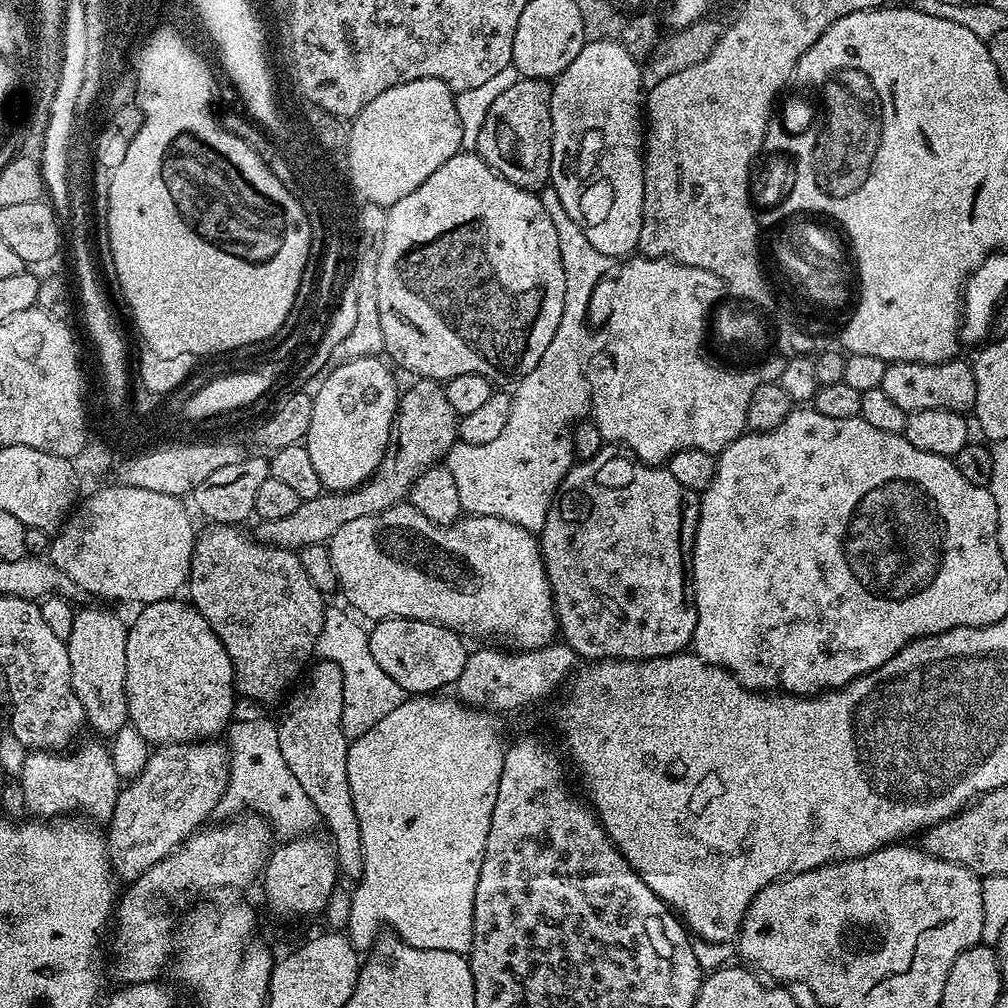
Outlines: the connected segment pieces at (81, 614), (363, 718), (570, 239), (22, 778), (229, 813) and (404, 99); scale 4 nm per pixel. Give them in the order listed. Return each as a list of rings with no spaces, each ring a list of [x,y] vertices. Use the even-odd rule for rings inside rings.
[[[80,608],[74,618],[74,630],[70,630],[70,638],[66,641],[70,654],[70,678],[74,686],[74,694],[78,694],[78,702],[82,702],[82,710],[87,727],[93,728],[104,738],[111,738],[118,730],[129,727],[128,703],[126,702],[126,638],[128,629],[125,621],[120,621],[112,612],[104,608]]]
[[[329,607],[325,611],[315,655],[320,660],[334,662],[341,671],[338,679],[338,690],[342,694],[341,728],[348,738],[355,738],[366,734],[370,726],[382,722],[382,718],[386,718],[390,710],[402,706],[406,693],[402,686],[398,686],[398,682],[394,682],[394,678],[390,678],[390,674],[385,674],[378,667],[378,662],[374,662],[368,641],[369,629],[355,615],[341,608]]]
[[[545,186],[539,189],[538,192],[542,206],[546,206],[546,214],[550,214],[550,222],[554,222],[554,231],[558,233],[558,254],[562,254],[562,274],[566,278],[566,298],[562,306],[562,318],[558,322],[558,330],[554,330],[554,339],[550,342],[550,346],[546,346],[546,351],[542,354],[542,358],[538,358],[538,366],[534,366],[534,370],[530,370],[530,374],[526,374],[515,385],[516,392],[511,393],[512,405],[510,406],[510,418],[506,421],[506,426],[502,430],[502,434],[498,434],[498,438],[493,438],[492,441],[486,442],[486,446],[470,446],[469,444],[455,443],[452,449],[448,451],[446,457],[446,466],[450,470],[450,474],[454,474],[454,482],[458,485],[458,498],[460,499],[460,507],[465,513],[473,516],[489,516],[490,518],[502,518],[506,522],[514,522],[518,526],[522,526],[527,532],[533,534],[539,533],[546,522],[546,514],[550,510],[552,501],[555,500],[557,491],[561,482],[564,480],[565,474],[572,469],[574,463],[574,440],[570,432],[570,426],[577,422],[583,421],[589,415],[592,407],[592,395],[590,394],[590,386],[588,385],[588,373],[586,371],[586,352],[584,356],[584,339],[588,336],[588,307],[592,304],[592,295],[596,292],[596,287],[600,284],[600,279],[608,272],[608,264],[610,258],[606,254],[601,254],[595,246],[588,241],[586,234],[582,234],[582,230],[578,226],[578,222],[574,222],[574,218],[570,218],[570,214],[566,214],[566,210],[562,210],[562,202],[558,198],[558,194],[551,186]]]
[[[99,739],[96,740],[78,745],[73,752],[29,751],[18,779],[22,786],[24,807],[33,817],[60,818],[65,814],[79,814],[92,822],[111,821],[122,777],[114,770],[111,751],[105,745],[103,748]]]
[[[233,719],[226,729],[227,747],[230,749],[230,771],[228,785],[222,798],[215,808],[215,815],[220,818],[231,818],[247,810],[249,813],[263,816],[272,826],[272,831],[280,838],[299,838],[313,831],[312,827],[319,825],[321,819],[310,797],[302,790],[301,783],[294,778],[282,751],[278,746],[278,730],[272,720],[240,720]]]
[[[422,78],[394,86],[366,105],[357,120],[356,132],[350,134],[350,171],[352,176],[356,176],[360,192],[364,192],[364,196],[372,196],[373,201],[383,206],[398,202],[398,198],[406,198],[410,190],[418,190],[418,186],[422,186],[438,166],[461,151],[462,126],[458,122],[456,98],[452,89],[441,80]]]

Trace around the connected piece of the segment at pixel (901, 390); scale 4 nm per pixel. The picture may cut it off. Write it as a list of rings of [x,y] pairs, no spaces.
[[[953,358],[941,364],[919,364],[918,362],[891,362],[886,374],[882,374],[880,388],[886,390],[897,406],[904,412],[945,408],[961,414],[976,407],[976,382],[971,363],[964,358]]]

